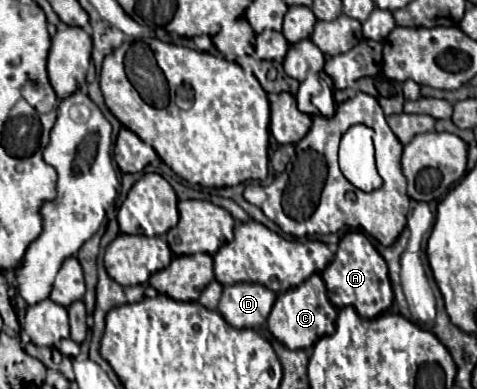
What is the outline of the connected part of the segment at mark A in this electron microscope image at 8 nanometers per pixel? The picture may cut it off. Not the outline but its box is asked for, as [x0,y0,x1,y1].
[321,232,393,318]

